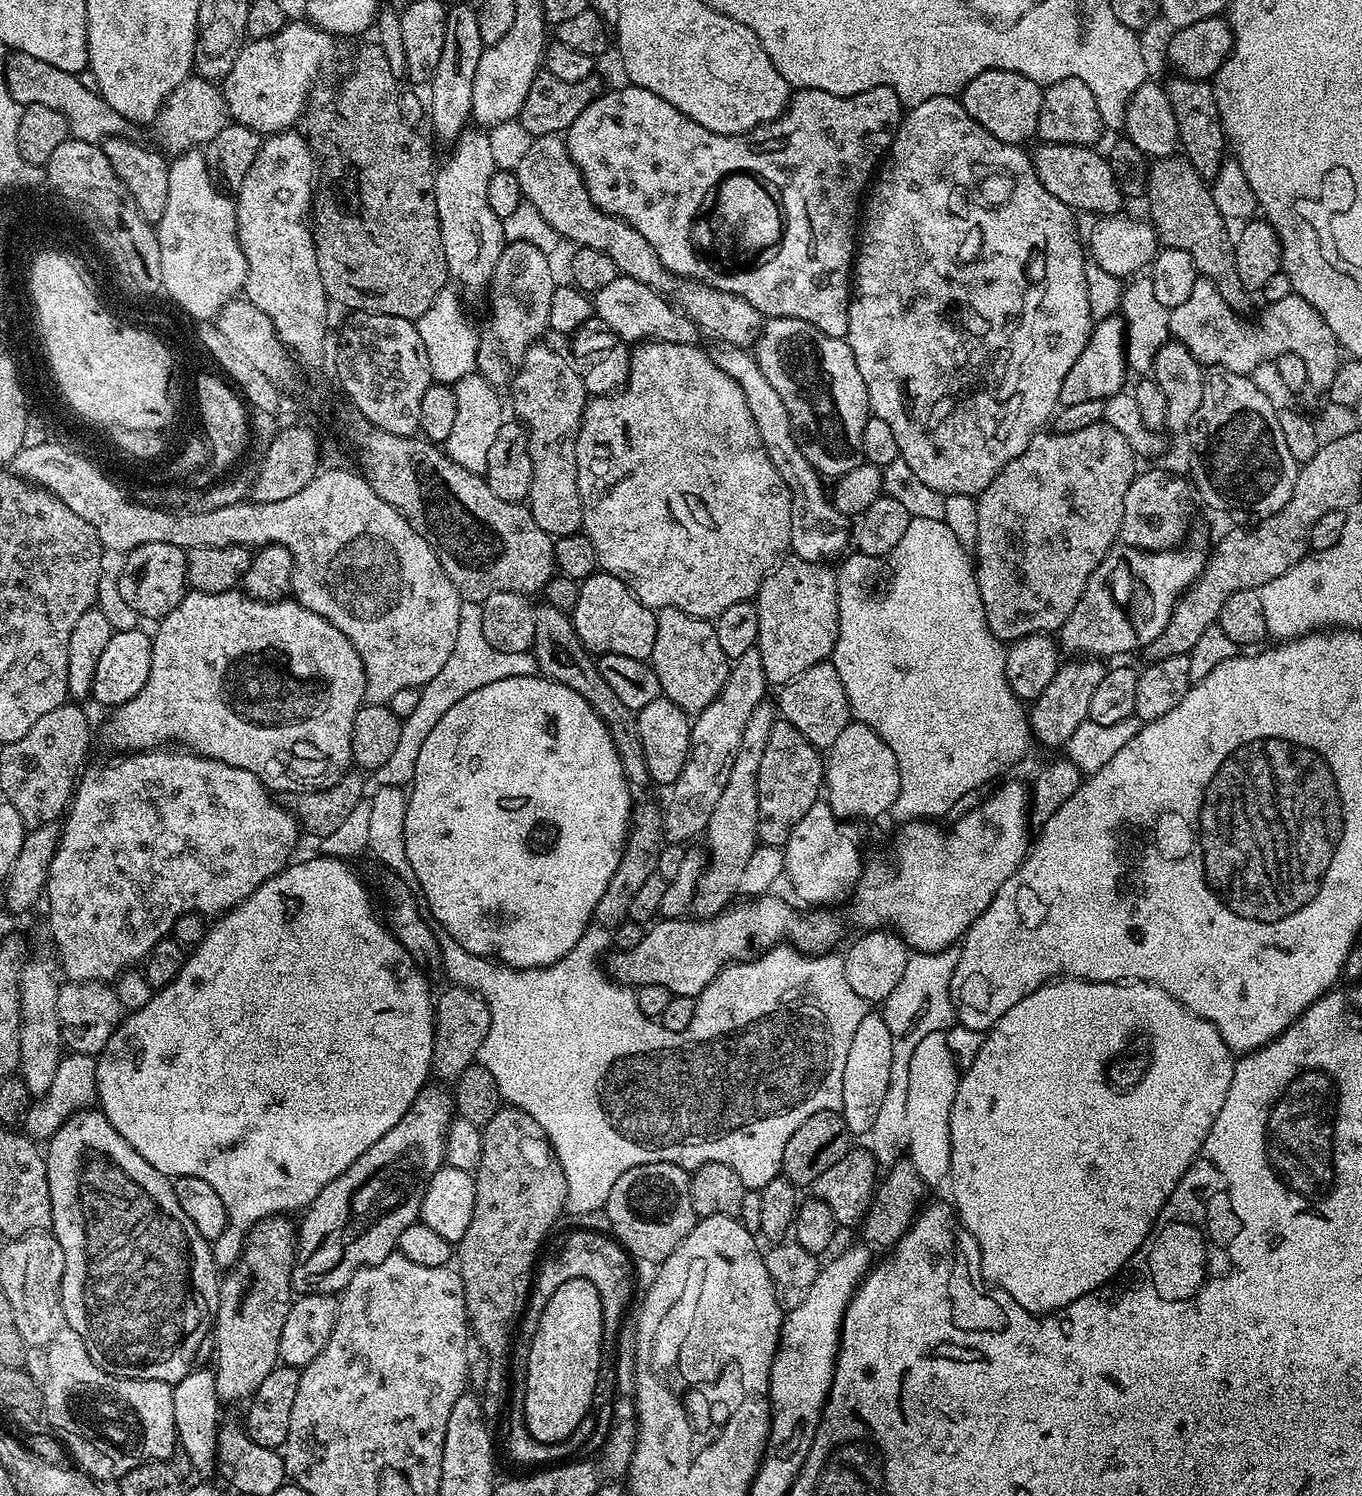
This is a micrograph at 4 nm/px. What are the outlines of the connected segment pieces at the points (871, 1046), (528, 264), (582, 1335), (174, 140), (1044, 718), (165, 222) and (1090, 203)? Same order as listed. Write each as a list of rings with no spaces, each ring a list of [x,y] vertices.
[[[869,1011],[854,1030],[850,1051],[846,1056],[845,1073],[842,1076],[841,1116],[846,1122],[849,1135],[866,1136],[873,1128],[875,1115],[886,1098],[890,1082],[890,1066],[893,1065],[893,1038],[881,1013]]]
[[[513,240],[505,243],[502,254],[498,258],[498,266],[494,266],[492,283],[487,289],[488,325],[479,333],[477,342],[477,364],[475,371],[486,378],[486,382],[497,386],[511,385],[512,379],[520,371],[520,364],[532,345],[541,339],[543,332],[549,331],[550,298],[554,294],[558,280],[552,277],[552,264],[549,253],[538,250],[538,246],[530,246],[530,242]]]
[[[570,1278],[570,1282],[562,1282],[562,1286],[558,1286],[558,1290],[550,1294],[550,1302],[546,1302],[546,1310],[542,1310],[538,1330],[534,1330],[534,1344],[530,1346],[530,1358],[526,1362],[525,1422],[530,1434],[538,1438],[538,1442],[562,1442],[568,1436],[573,1436],[577,1428],[589,1419],[596,1399],[596,1383],[600,1373],[600,1358],[603,1355],[602,1298],[594,1282],[586,1278]]]
[[[190,74],[165,98],[160,113],[152,121],[150,128],[151,131],[156,131],[155,143],[165,153],[173,154],[172,152],[184,152],[195,144],[207,146],[214,134],[218,134],[218,130],[222,130],[229,122],[223,91],[213,81]]]
[[[1072,658],[1069,662],[1061,663],[1059,670],[1050,678],[1050,686],[1042,690],[1040,697],[1030,708],[1030,723],[1032,734],[1048,748],[1067,745],[1068,739],[1088,720],[1090,698],[1094,690],[1102,682],[1106,671],[1105,665],[1096,658]]]
[[[203,162],[169,163],[170,194],[166,198],[166,214],[156,228],[162,250],[162,283],[168,284],[170,295],[176,296],[185,308],[197,316],[208,316],[220,307],[222,300],[246,282],[248,267],[236,237],[236,205],[231,195],[217,189]]]
[[[1037,143],[1036,152],[1031,153],[1032,165],[1046,190],[1067,208],[1080,212],[1096,212],[1101,217],[1110,216],[1121,211],[1122,193],[1110,166],[1103,155],[1100,156],[1092,146],[1082,144],[1046,144]]]

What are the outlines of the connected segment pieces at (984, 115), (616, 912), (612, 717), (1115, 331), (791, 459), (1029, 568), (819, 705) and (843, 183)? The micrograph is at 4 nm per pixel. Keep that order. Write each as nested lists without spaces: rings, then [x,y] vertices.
[[[987,68],[964,87],[958,99],[964,105],[966,114],[970,114],[970,118],[974,118],[978,126],[990,130],[994,138],[1007,144],[1023,145],[1024,140],[1036,136],[1038,114],[1044,101],[1044,88],[1017,72]]]
[[[637,803],[632,809],[624,857],[620,860],[618,870],[614,870],[614,878],[610,878],[606,890],[602,893],[602,898],[598,898],[595,923],[602,925],[603,928],[615,930],[619,924],[623,924],[628,919],[630,902],[638,895],[638,890],[644,885],[646,878],[657,875],[656,867],[665,844],[666,833],[661,805]]]
[[[547,602],[540,604],[535,607],[535,642],[532,647],[539,673],[547,677],[548,680],[556,681],[560,685],[568,686],[577,691],[603,718],[604,724],[610,730],[615,749],[618,750],[623,774],[628,779],[629,787],[635,793],[640,794],[646,786],[651,785],[651,776],[649,768],[646,766],[641,736],[638,734],[635,711],[623,705],[618,699],[618,694],[614,694],[614,690],[611,690],[606,680],[601,677],[600,671],[597,670],[596,660],[578,638],[571,617],[561,608],[554,607]]]
[[[1115,314],[1106,317],[1105,320],[1095,321],[1082,354],[1078,354],[1078,362],[1070,366],[1070,374],[1066,374],[1066,379],[1062,382],[1060,404],[1075,406],[1078,402],[1105,401],[1125,387],[1124,375],[1129,375],[1129,372],[1123,319]]]
[[[717,343],[715,347],[716,349],[711,349],[710,352],[713,362],[718,366],[718,370],[730,374],[730,378],[734,378],[738,386],[742,386],[746,406],[750,406],[754,426],[758,426],[758,438],[762,438],[762,446],[766,446],[766,454],[770,462],[774,462],[774,470],[782,474],[782,482],[786,482],[792,492],[791,551],[803,560],[835,561],[845,551],[843,548],[847,546],[848,540],[850,544],[850,520],[832,505],[826,488],[824,492],[825,481],[802,454],[795,436],[792,435],[790,414],[786,414],[782,397],[774,391],[774,386],[770,386],[770,381],[767,380],[766,374],[762,374],[755,355],[749,349],[722,343]]]
[[[1101,422],[1082,426],[1073,432],[1056,432],[1051,434],[1052,436],[1047,436],[1046,433],[1047,431],[1041,430],[1034,438],[1030,438],[1026,450],[1022,450],[1022,454],[1018,454],[1018,458],[1011,460],[997,474],[994,482],[990,482],[990,486],[986,486],[986,490],[980,493],[976,501],[978,534],[974,545],[974,567],[978,582],[978,594],[982,594],[982,606],[990,630],[1005,642],[1021,640],[1023,636],[1039,632],[1059,633],[1066,618],[1070,618],[1070,614],[1074,614],[1074,606],[1078,606],[1078,598],[1082,598],[1082,590],[1086,590],[1086,582],[1090,578],[1090,574],[1094,574],[1098,562],[1102,562],[1102,558],[1106,558],[1108,551],[1117,543],[1122,526],[1122,509],[1126,506],[1126,490],[1130,490],[1130,482],[1138,475],[1136,451],[1132,449],[1130,442],[1126,442],[1126,438],[1122,434],[1118,434],[1118,430],[1114,430],[1114,426]]]
[[[830,662],[810,666],[810,670],[798,674],[798,678],[783,685],[779,692],[779,715],[815,748],[829,749],[838,734],[849,724],[850,709],[846,690],[842,686],[842,678],[838,678],[838,670]]]
[[[635,86],[623,87],[616,88],[613,92],[605,91],[592,100],[590,106],[586,106],[586,110],[582,110],[578,118],[574,118],[566,133],[568,153],[582,174],[594,206],[601,208],[606,214],[620,217],[634,230],[638,230],[638,234],[642,234],[642,238],[646,238],[646,242],[656,251],[662,266],[666,266],[675,276],[698,280],[701,284],[713,284],[715,288],[726,290],[738,298],[746,298],[746,302],[750,302],[750,306],[754,306],[761,317],[798,318],[822,330],[822,334],[830,334],[839,340],[845,339],[848,334],[850,285],[854,280],[854,257],[858,251],[858,221],[862,216],[862,197],[878,165],[892,147],[896,131],[900,129],[902,105],[898,94],[894,94],[890,86],[878,86],[853,96],[835,96],[826,94],[826,90],[801,88],[791,93],[787,108],[777,120],[759,124],[754,130],[743,132],[740,136],[727,136],[714,134],[706,130],[706,126],[698,126],[698,122],[686,118],[682,110],[670,106],[670,102],[658,98],[658,94],[650,94],[650,90]]]

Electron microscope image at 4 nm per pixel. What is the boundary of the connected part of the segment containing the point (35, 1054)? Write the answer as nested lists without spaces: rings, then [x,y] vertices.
[[[49,955],[50,957],[34,956],[25,963],[20,975],[20,1067],[18,1072],[24,1084],[28,1087],[28,1092],[35,1098],[46,1094],[50,1082],[54,1082],[54,1078],[58,1074],[58,1066],[62,1059],[62,1041],[58,1016],[58,994],[62,984],[60,980],[56,981],[56,972],[58,976],[57,961],[51,955]]]

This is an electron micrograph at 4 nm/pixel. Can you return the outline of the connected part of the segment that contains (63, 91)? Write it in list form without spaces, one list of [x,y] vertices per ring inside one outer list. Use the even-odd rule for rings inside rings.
[[[12,52],[9,60],[2,68],[6,78],[6,91],[21,106],[37,104],[50,106],[50,110],[58,110],[66,118],[69,133],[75,139],[85,140],[91,144],[100,144],[111,136],[122,136],[126,132],[126,121],[108,105],[95,87],[80,81],[81,77],[74,72],[58,70],[58,66],[50,66],[50,62],[42,62],[30,54]]]

